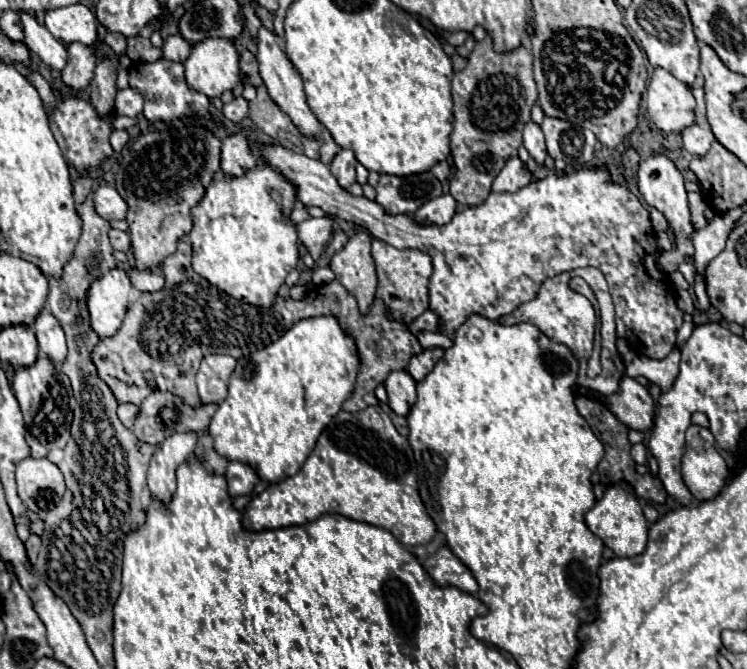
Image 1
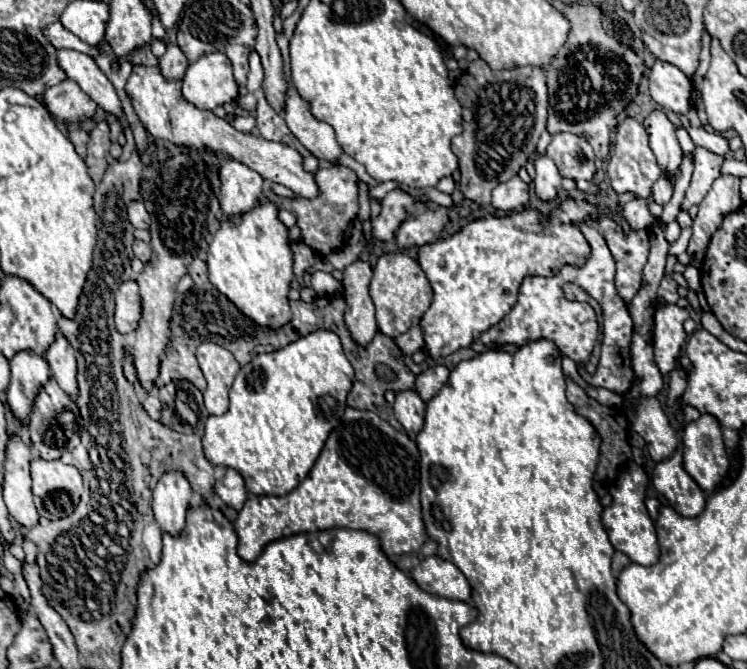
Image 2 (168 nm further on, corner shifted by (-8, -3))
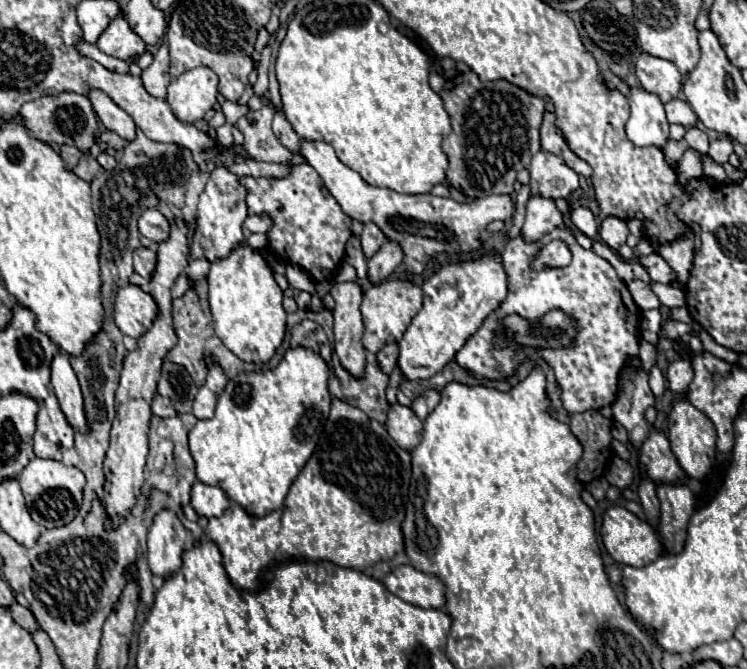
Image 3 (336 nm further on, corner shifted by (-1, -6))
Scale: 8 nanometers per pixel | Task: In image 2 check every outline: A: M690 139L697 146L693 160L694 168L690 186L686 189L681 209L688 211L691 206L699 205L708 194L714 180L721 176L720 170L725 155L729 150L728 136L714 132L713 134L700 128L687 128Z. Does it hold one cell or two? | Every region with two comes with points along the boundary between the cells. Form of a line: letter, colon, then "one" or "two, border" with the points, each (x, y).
A: two, border (697, 147), (704, 147), (724, 157)

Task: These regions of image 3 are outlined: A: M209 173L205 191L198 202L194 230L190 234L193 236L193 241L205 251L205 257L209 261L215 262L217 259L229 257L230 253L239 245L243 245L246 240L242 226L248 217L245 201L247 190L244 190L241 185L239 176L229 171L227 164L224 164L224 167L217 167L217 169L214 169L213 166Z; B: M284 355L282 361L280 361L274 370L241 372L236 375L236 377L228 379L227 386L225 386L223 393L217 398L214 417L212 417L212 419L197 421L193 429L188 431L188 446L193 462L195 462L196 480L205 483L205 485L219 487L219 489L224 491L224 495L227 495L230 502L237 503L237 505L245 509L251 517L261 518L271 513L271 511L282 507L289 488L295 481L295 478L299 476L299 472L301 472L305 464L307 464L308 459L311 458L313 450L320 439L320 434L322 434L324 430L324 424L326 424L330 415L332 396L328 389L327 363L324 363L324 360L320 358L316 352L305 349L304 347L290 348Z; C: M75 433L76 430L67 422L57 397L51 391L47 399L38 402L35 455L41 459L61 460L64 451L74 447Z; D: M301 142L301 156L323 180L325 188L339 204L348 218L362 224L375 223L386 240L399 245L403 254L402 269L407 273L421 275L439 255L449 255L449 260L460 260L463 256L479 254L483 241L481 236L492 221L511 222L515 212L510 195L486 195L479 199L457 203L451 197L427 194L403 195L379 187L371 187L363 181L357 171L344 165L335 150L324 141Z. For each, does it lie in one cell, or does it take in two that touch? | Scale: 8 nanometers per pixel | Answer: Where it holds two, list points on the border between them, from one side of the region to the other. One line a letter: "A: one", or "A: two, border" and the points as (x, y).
A: one
B: one
C: one
D: one

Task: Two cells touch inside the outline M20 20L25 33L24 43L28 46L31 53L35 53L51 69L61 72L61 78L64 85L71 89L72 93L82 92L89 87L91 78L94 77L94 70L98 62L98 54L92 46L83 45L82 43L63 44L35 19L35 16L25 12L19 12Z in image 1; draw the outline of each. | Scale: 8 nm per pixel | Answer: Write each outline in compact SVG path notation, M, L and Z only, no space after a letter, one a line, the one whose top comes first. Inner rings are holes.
M19 12L20 20L25 33L24 43L28 46L31 53L35 53L51 69L61 72L66 68L69 53L67 45L58 41L35 19L35 16L25 12Z
M77 42L67 45L67 51L69 59L66 68L61 71L61 78L75 94L89 87L99 56L92 46Z

